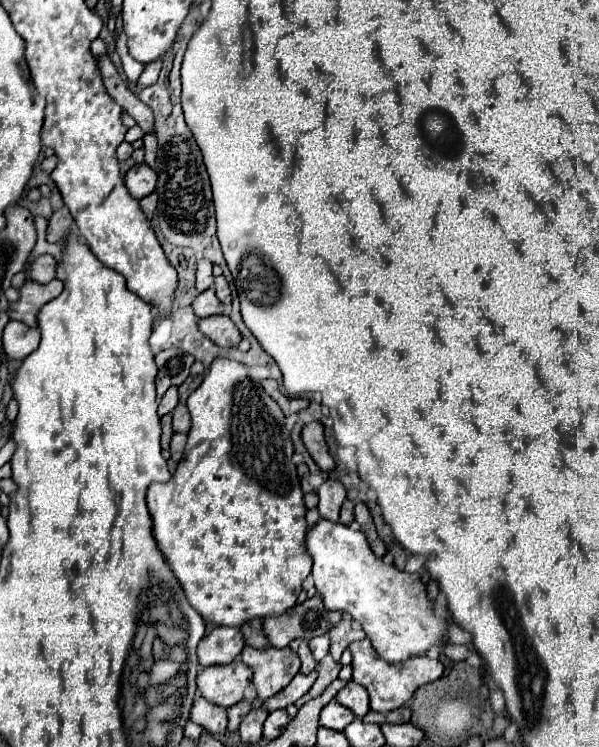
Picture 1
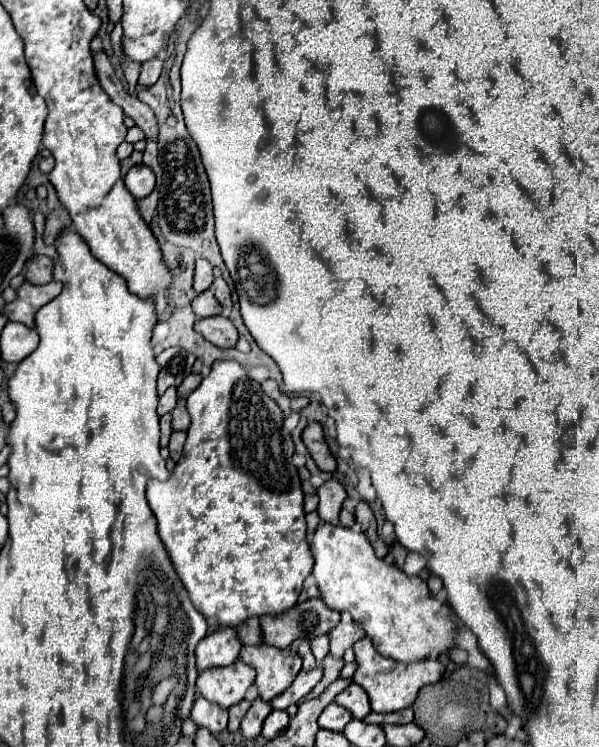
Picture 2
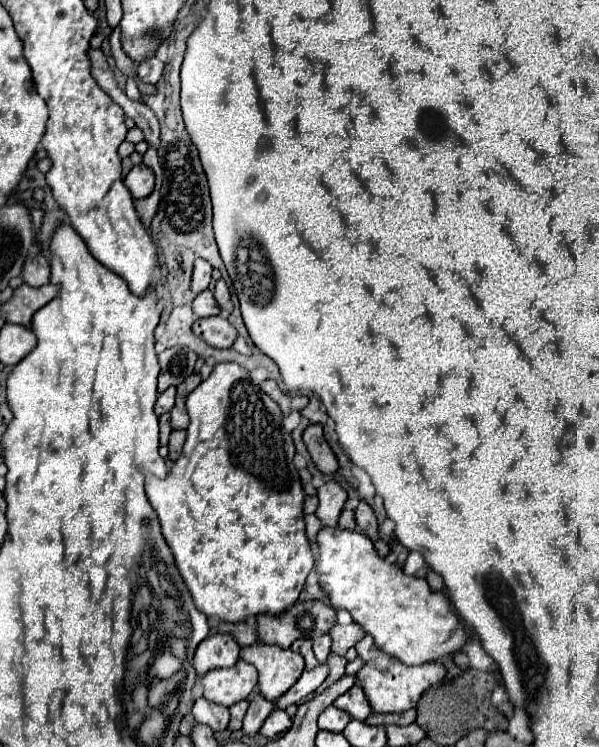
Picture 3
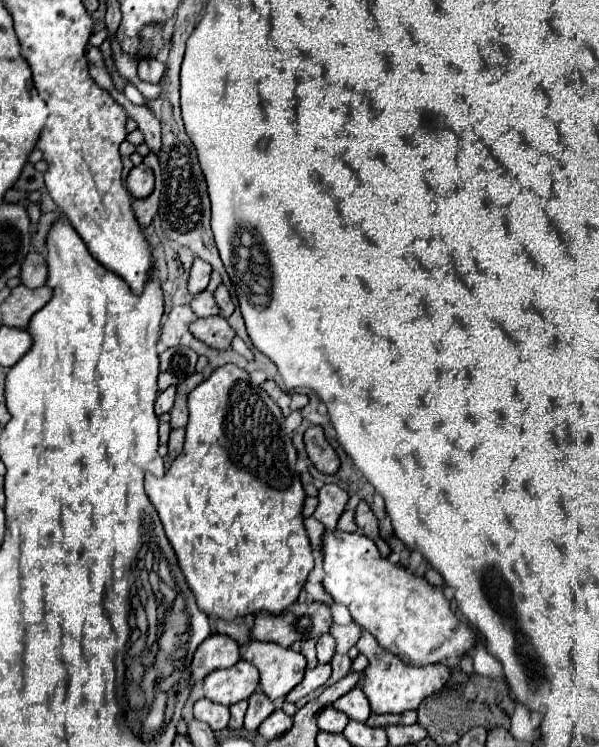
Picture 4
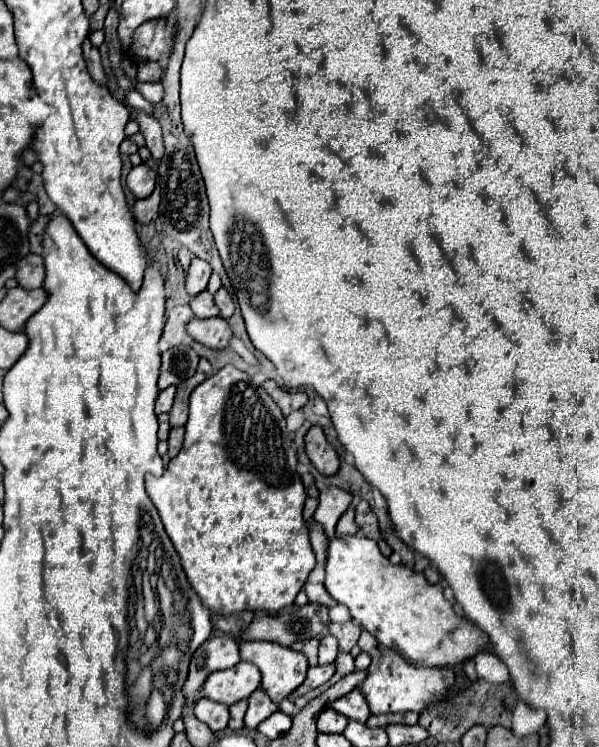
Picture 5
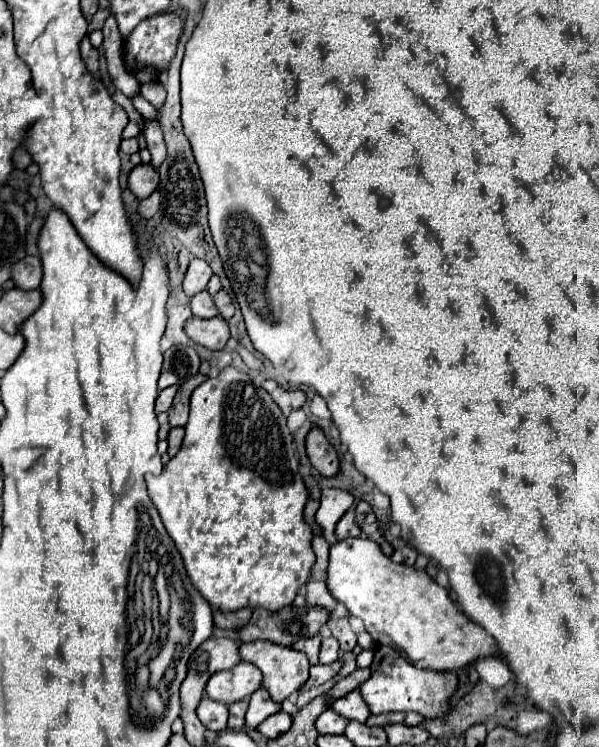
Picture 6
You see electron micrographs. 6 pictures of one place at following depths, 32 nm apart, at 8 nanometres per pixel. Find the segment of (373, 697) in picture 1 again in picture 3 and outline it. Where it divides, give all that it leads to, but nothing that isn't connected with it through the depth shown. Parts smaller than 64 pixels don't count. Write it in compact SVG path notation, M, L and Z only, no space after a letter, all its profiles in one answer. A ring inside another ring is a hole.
M364 634L364 638L356 644L358 656L364 658L364 668L356 674L358 686L366 692L366 698L372 706L372 712L386 714L386 712L404 712L410 708L416 708L422 694L434 686L440 686L446 678L446 668L440 662L428 662L422 666L406 666L394 656L388 656L386 652L380 652L376 648L372 636Z

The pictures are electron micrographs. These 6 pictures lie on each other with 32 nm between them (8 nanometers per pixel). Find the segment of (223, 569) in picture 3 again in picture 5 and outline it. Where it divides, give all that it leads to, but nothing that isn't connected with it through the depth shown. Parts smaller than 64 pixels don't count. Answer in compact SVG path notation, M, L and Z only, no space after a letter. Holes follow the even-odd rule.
M224 366L218 374L206 378L192 394L190 394L190 418L186 422L186 438L184 438L184 446L178 452L176 458L170 460L168 468L164 470L164 474L160 478L148 474L146 476L146 486L148 486L148 496L154 502L166 534L170 536L170 540L174 542L176 552L180 554L182 560L182 568L192 584L192 588L196 590L196 594L200 596L202 604L208 606L212 612L220 612L222 616L230 616L234 612L242 612L242 610L266 610L266 612L278 612L290 604L294 604L296 594L302 590L308 574L312 572L316 558L310 546L310 530L302 518L302 508L304 508L304 500L306 500L306 490L304 484L300 480L300 474L296 472L296 450L292 446L292 434L286 428L286 420L282 410L276 406L276 402L268 396L268 392L264 392L262 386L254 386L250 376L234 366Z

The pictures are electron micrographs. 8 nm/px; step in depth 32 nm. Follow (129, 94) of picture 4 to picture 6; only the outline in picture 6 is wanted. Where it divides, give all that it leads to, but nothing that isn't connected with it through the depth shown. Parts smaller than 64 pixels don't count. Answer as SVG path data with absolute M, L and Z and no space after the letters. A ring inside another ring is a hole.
M132 98L132 102L134 102L134 106L138 108L138 112L144 116L144 120L152 120L152 122L158 122L158 116L156 116L156 108L150 104L150 102L146 102L144 98Z

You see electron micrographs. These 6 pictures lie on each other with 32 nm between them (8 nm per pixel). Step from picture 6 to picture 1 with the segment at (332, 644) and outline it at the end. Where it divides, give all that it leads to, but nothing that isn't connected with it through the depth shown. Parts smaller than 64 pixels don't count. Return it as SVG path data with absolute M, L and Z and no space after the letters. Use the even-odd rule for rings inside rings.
M326 634L310 640L310 650L312 650L312 654L314 654L314 658L316 658L318 662L328 654L328 644L330 644L330 640L328 640Z

